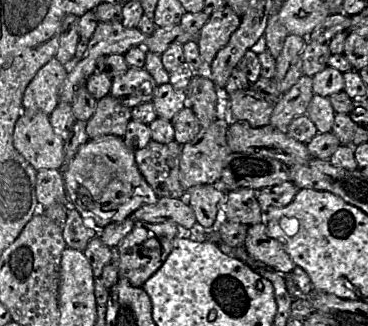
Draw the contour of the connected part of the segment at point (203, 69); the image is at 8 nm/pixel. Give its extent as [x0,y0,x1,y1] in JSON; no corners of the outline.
[161,41,211,92]

